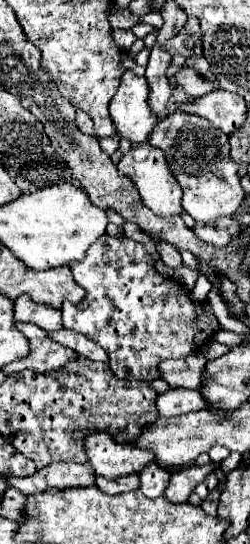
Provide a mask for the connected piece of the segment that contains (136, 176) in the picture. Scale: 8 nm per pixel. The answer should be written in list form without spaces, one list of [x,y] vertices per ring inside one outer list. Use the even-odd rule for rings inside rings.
[[[150,142],[132,144],[130,152],[124,154],[120,162],[118,162],[118,170],[122,174],[126,174],[128,178],[132,178],[132,182],[136,184],[136,188],[140,192],[140,198],[142,198],[144,206],[148,206],[154,214],[158,214],[158,216],[162,216],[166,220],[182,214],[182,206],[180,206],[180,202],[182,202],[182,188],[178,186],[176,178],[168,170],[164,154],[162,154],[160,148],[150,146]]]

